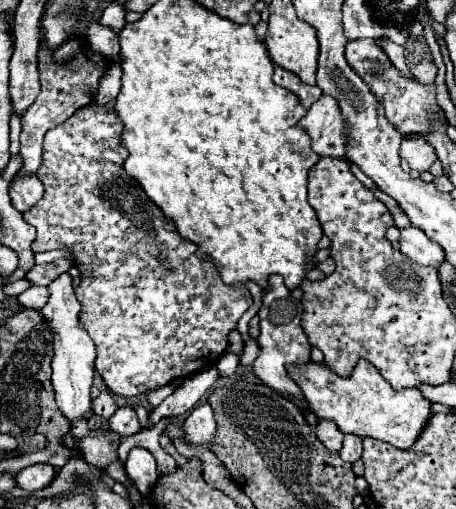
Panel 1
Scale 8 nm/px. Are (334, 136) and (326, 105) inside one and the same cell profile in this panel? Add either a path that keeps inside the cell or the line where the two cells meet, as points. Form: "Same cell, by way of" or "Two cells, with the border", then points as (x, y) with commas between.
Same cell, by way of (337, 124)

